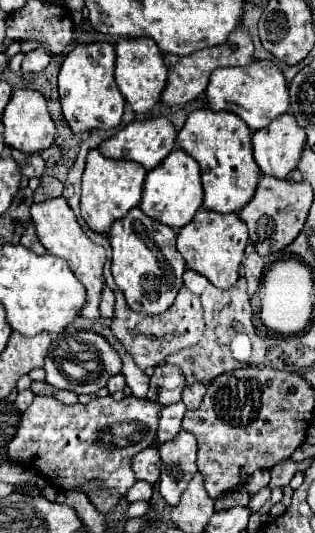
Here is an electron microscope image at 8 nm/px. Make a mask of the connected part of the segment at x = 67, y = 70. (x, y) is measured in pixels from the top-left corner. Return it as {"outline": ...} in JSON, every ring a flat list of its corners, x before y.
{"outline":[[108,42,76,44,76,48,66,56,58,74,58,92,62,102,62,112,72,132,86,130,108,130,120,124,124,114,124,96,114,82,114,46]]}

